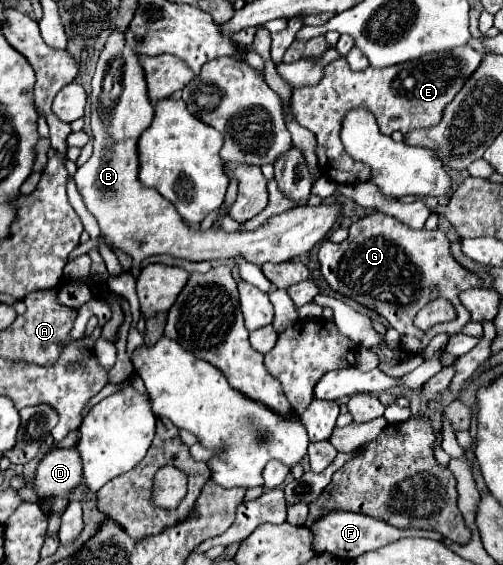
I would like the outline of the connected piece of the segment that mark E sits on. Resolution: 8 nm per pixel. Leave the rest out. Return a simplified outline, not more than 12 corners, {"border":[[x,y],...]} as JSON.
{"border":[[463,45],[385,69],[325,65],[291,97],[321,175],[365,183],[341,147],[351,109],[383,135],[435,127],[483,55]]}

